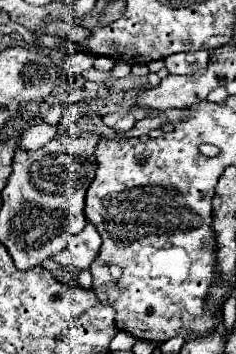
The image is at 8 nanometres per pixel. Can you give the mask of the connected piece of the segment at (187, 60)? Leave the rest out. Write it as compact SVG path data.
M191 51L191 53L175 53L165 59L165 67L171 75L191 75L209 63L207 51Z

